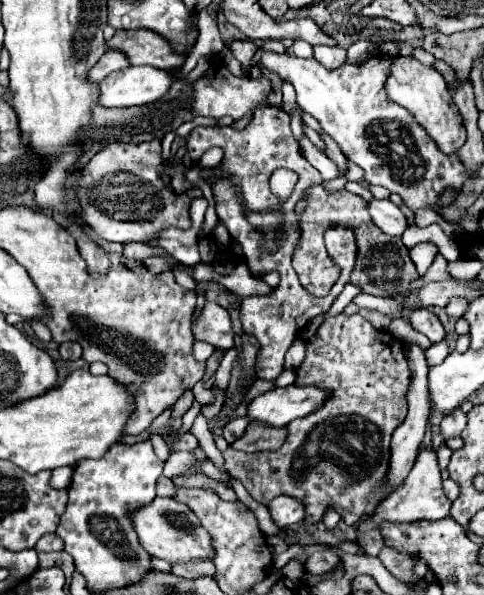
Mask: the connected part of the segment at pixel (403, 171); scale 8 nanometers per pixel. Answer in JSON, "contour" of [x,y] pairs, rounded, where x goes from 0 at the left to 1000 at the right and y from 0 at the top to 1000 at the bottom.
{"contour":[[[537,89],[537,92],[541,92],[541,109],[554,119],[574,123],[583,133],[595,133],[607,143],[620,183],[640,190],[665,210],[665,217],[702,244],[707,257],[727,274],[736,274],[740,281],[752,284],[752,301],[764,311],[789,311],[806,324],[822,324],[831,331],[831,338],[855,355],[897,351],[905,345],[909,324],[917,324],[917,318],[955,321],[955,311],[967,301],[967,291],[963,291],[959,277],[950,274],[946,261],[917,261],[901,247],[901,240],[884,230],[876,213],[868,213],[868,207],[851,197],[851,190],[843,190],[843,183],[835,183],[802,166],[793,143],[798,143],[806,109],[810,109],[806,92],[777,92],[777,96],[760,99],[752,109],[711,106],[686,119],[665,113],[649,99],[616,99],[616,96],[599,96],[595,89],[579,89],[579,92]]]}

